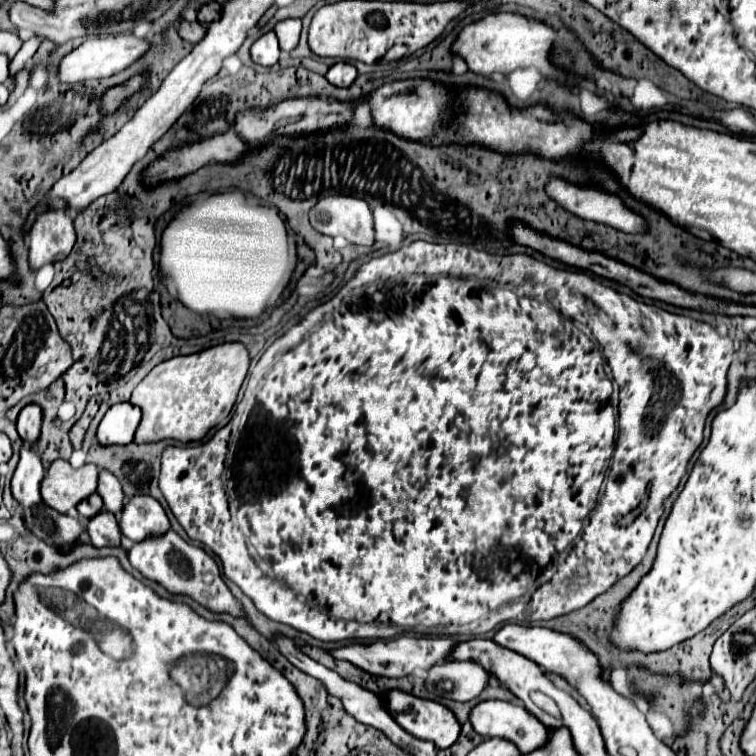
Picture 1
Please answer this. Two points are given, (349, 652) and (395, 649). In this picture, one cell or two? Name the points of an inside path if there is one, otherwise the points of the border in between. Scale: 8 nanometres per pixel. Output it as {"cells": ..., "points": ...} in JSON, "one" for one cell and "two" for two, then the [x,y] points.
{"cells":"one","points":[[372,655]]}

